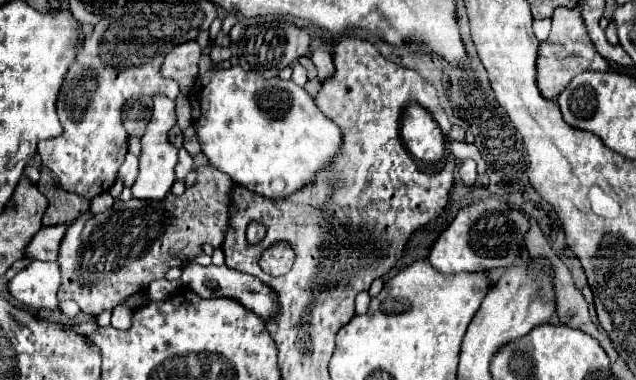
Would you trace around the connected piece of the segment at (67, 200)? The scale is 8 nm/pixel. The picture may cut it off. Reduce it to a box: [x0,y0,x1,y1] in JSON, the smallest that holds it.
[39,168,89,226]

